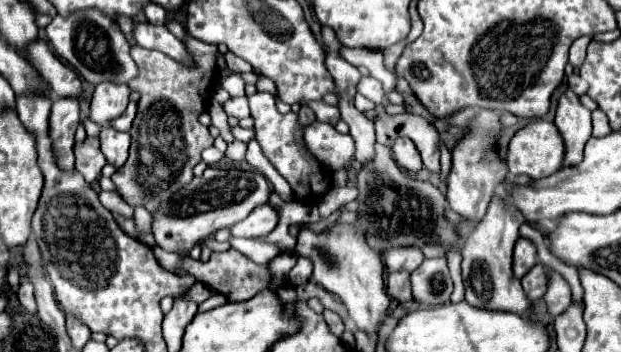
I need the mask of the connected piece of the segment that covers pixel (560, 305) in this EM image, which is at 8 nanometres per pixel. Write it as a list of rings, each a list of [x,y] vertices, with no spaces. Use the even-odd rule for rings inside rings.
[[[551,271],[549,287],[547,287],[547,293],[545,293],[545,301],[547,301],[549,315],[553,319],[557,315],[561,315],[561,311],[567,311],[571,307],[571,289],[569,289],[567,281],[555,271]]]

